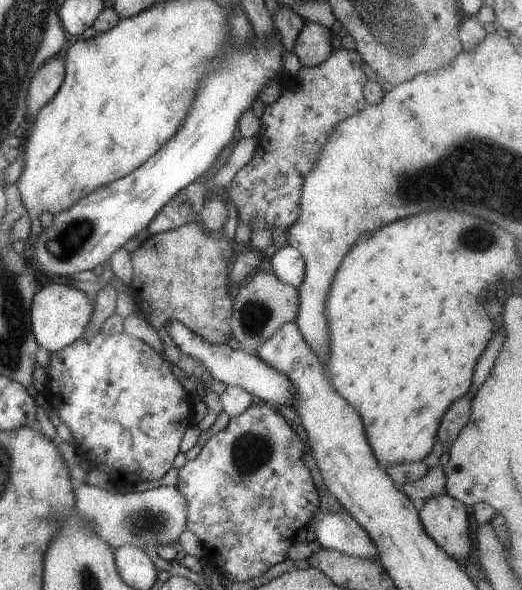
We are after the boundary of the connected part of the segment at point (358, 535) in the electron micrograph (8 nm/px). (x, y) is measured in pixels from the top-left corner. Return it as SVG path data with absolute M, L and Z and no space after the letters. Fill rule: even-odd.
M318 508L305 528L314 531L316 540L324 549L334 549L345 555L371 561L376 558L379 560L374 541L346 510L326 514Z

